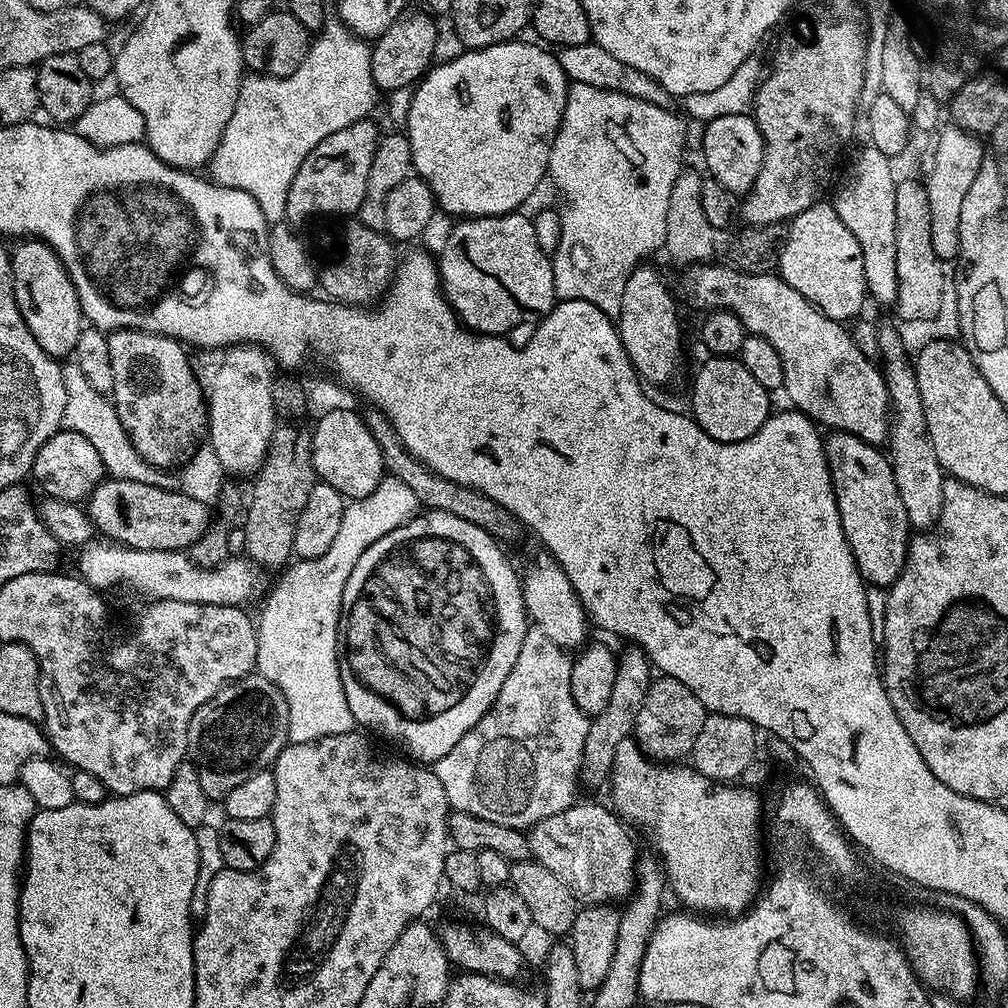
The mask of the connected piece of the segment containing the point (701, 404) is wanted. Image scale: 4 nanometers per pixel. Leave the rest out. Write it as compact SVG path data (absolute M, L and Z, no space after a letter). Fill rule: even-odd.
M712 356L696 372L696 381L692 384L691 415L696 424L723 444L742 442L750 438L764 425L769 423L768 400L770 393L742 366L738 358L730 356Z

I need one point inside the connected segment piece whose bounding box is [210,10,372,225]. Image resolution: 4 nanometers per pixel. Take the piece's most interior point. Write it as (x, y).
(277, 120)

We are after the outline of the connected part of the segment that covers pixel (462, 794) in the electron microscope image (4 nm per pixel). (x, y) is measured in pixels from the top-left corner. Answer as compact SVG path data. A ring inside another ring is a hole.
M535 626L529 627L526 638L522 638L522 650L518 650L518 659L514 661L514 670L506 677L506 682L502 682L502 690L498 690L498 698L482 714L482 718L471 728L462 734L462 738L450 750L450 754L442 754L434 762L434 771L438 782L442 782L442 790L446 790L449 809L466 814L474 814L474 818L486 818L486 822L498 822L498 826L510 826L521 830L531 829L533 824L539 820L550 818L562 810L566 810L571 804L577 803L576 788L578 789L578 777L580 766L584 763L582 758L582 746L586 746L586 734L588 733L589 717L582 710L578 710L578 705L574 703L574 694L570 694L570 670L572 669L573 657L558 642L554 642L545 632Z

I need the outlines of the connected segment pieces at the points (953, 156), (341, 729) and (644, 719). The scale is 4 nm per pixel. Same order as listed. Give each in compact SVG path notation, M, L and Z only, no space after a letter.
M955 126L941 127L936 138L932 169L928 172L928 178L926 177L930 208L930 245L940 260L950 262L960 255L958 221L962 219L962 201L966 198L974 178L978 178L986 148L979 135Z
M385 475L378 482L374 494L361 500L353 500L344 504L342 523L338 534L334 538L330 550L322 554L322 558L309 560L297 559L283 569L280 581L272 592L272 597L264 604L264 613L258 616L256 641L258 654L256 655L255 671L265 676L270 682L282 690L288 707L288 739L291 743L314 742L318 738L326 738L330 734L346 734L357 727L357 722L350 714L350 706L346 702L346 694L340 677L340 658L336 647L336 635L340 633L340 607L342 594L346 590L346 582L350 578L350 570L358 566L358 558L378 542L386 534L390 534L407 520L413 520L421 511L422 505L406 486L406 482L398 482L398 478Z
M661 675L648 685L646 698L642 698L642 710L638 710L634 739L649 757L664 762L680 762L691 753L694 738L698 738L702 722L706 722L708 715L708 709L698 702L698 698L694 698L694 690L686 690L678 678Z

